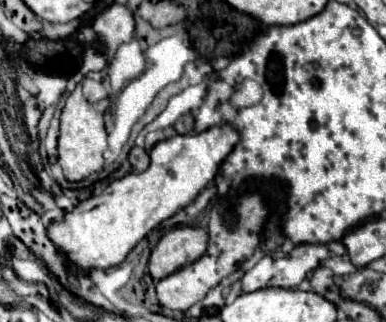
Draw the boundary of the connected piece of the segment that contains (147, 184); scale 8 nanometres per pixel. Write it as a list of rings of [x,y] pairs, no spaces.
[[[215,125],[209,127],[207,131],[193,133],[193,135],[173,135],[169,139],[159,141],[151,151],[149,151],[149,167],[141,173],[133,171],[121,179],[115,179],[109,183],[109,187],[99,195],[91,197],[87,201],[81,201],[71,213],[65,215],[61,223],[49,225],[49,239],[69,257],[69,261],[81,269],[81,271],[93,271],[93,269],[107,269],[117,263],[121,263],[127,253],[151,231],[155,229],[161,221],[173,217],[177,211],[187,207],[189,203],[195,201],[195,197],[205,189],[217,175],[219,165],[227,159],[227,155],[235,149],[235,143],[239,143],[239,133],[233,125]]]

